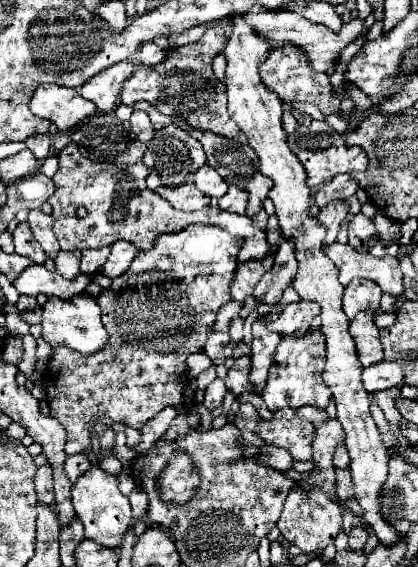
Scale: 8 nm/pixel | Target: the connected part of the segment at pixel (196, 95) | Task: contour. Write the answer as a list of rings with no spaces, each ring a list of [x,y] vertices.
[[[219,22],[211,24],[199,42],[173,48],[171,54],[153,68],[141,66],[139,70],[135,70],[133,76],[123,86],[121,102],[125,106],[133,106],[139,100],[147,100],[151,106],[155,106],[165,116],[181,116],[193,130],[221,134],[231,140],[239,138],[239,142],[245,144],[247,142],[245,134],[241,134],[239,126],[231,122],[227,114],[225,84],[221,84],[215,78],[213,68],[211,68],[213,58],[221,54],[221,50],[225,48],[225,42],[227,42],[225,28]]]

